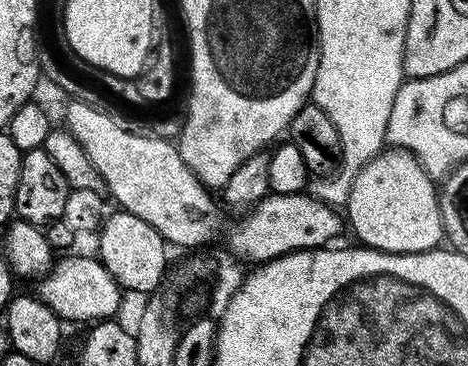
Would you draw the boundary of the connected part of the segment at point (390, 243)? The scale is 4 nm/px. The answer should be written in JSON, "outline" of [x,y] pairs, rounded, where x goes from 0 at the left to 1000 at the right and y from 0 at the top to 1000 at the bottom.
{"outline":[[[833,402],[756,475],[756,505],[748,514],[735,582],[744,596],[746,623],[748,615],[756,623],[759,642],[774,656],[767,661],[780,678],[810,680],[814,691],[915,691],[938,678],[949,648],[936,530],[938,519],[919,475],[874,413]]]}

